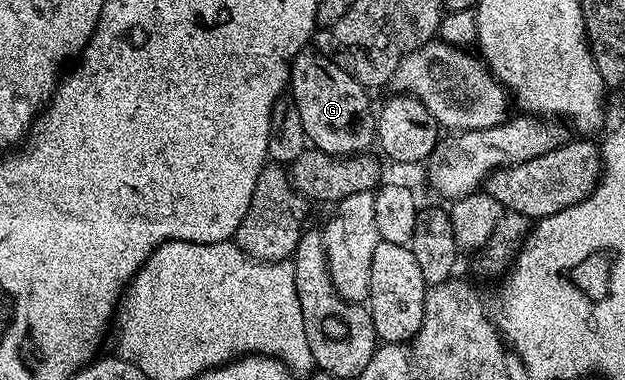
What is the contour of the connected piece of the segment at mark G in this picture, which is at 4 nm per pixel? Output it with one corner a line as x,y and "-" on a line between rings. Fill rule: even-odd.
308,47
298,53
291,62
289,93
300,111
308,142
314,148
335,157
351,157
366,153
374,146
377,137
377,119
374,108
371,109
368,97
370,94
360,81
353,79
353,75
349,75
349,71
340,67
334,56
322,57
314,47

